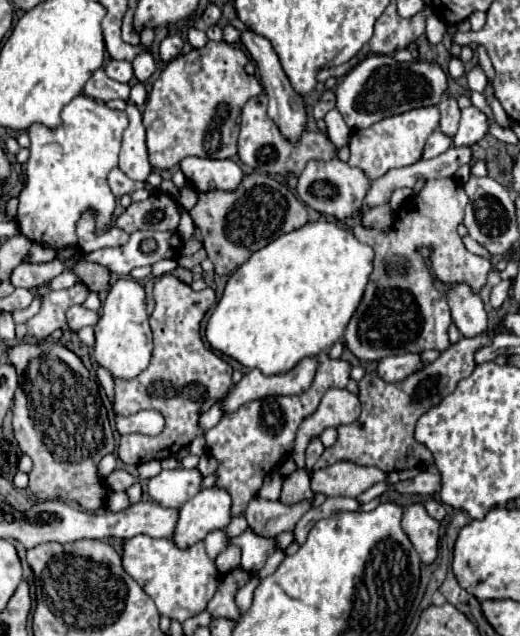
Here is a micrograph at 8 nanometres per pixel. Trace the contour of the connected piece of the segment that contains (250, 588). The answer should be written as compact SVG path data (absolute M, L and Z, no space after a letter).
M253 577L243 589L239 589L239 593L237 593L237 605L239 605L241 613L245 613L251 607L251 599L253 599L253 593L255 593L255 589L257 589L259 583L261 583L261 579Z

